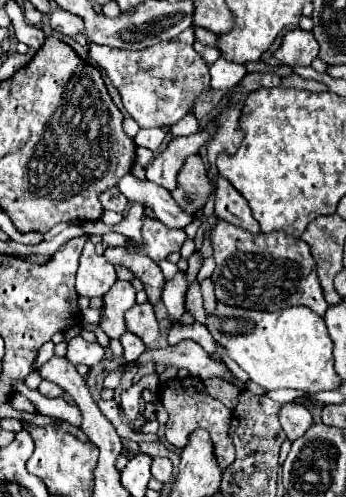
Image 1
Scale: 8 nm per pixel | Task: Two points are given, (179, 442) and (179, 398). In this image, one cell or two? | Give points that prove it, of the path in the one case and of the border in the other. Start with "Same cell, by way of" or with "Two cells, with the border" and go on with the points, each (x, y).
Same cell, by way of (179, 420)

